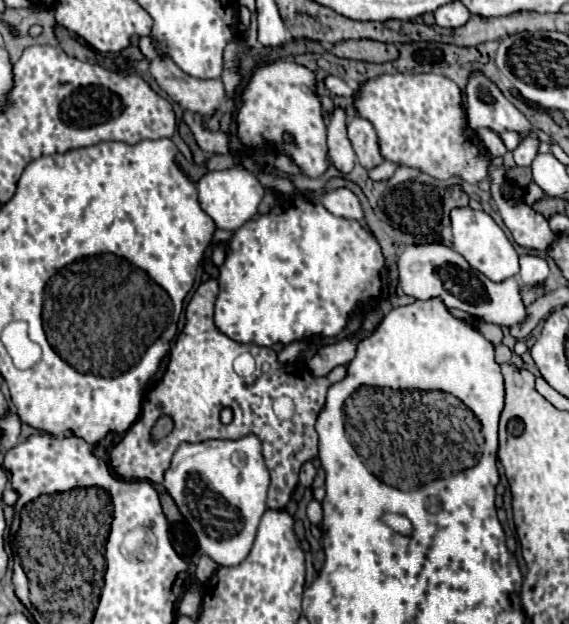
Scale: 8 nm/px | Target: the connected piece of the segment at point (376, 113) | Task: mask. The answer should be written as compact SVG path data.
M380 74L362 84L352 106L374 126L382 158L396 166L418 168L438 180L456 176L468 184L488 180L490 168L502 166L502 156L488 158L468 126L462 88L442 74Z

